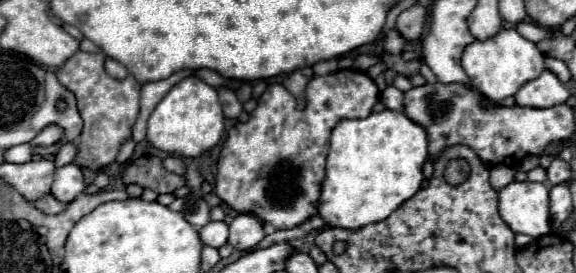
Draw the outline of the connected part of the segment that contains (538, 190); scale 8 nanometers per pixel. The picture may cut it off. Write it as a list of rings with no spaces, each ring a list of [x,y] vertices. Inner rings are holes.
[[[513,181],[499,191],[499,213],[515,231],[533,239],[553,231],[549,215],[549,187],[531,181]]]

